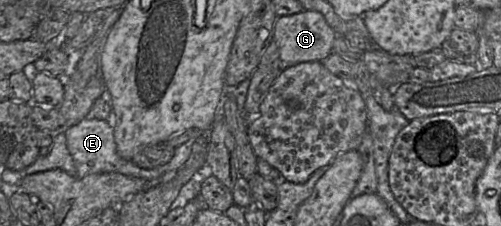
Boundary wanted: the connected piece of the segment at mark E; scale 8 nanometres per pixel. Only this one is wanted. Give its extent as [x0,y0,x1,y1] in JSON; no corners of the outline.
[62,118,195,180]

